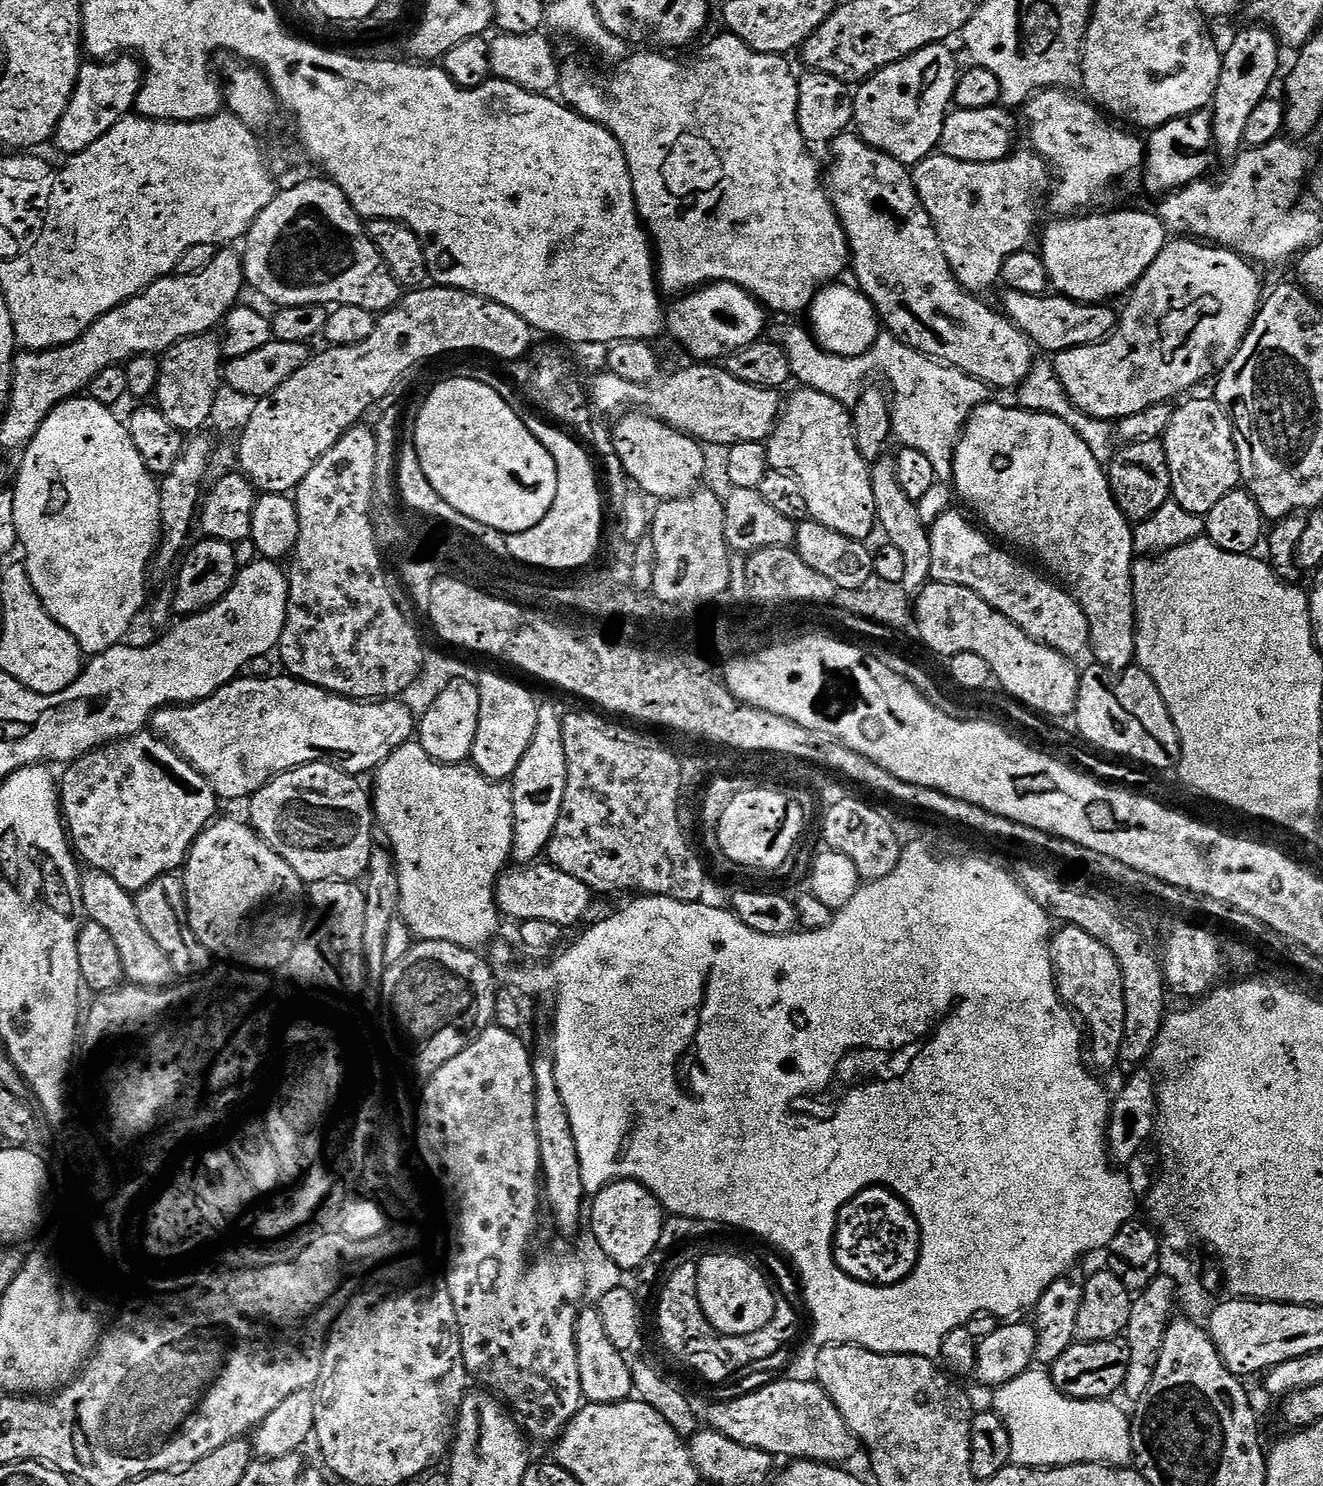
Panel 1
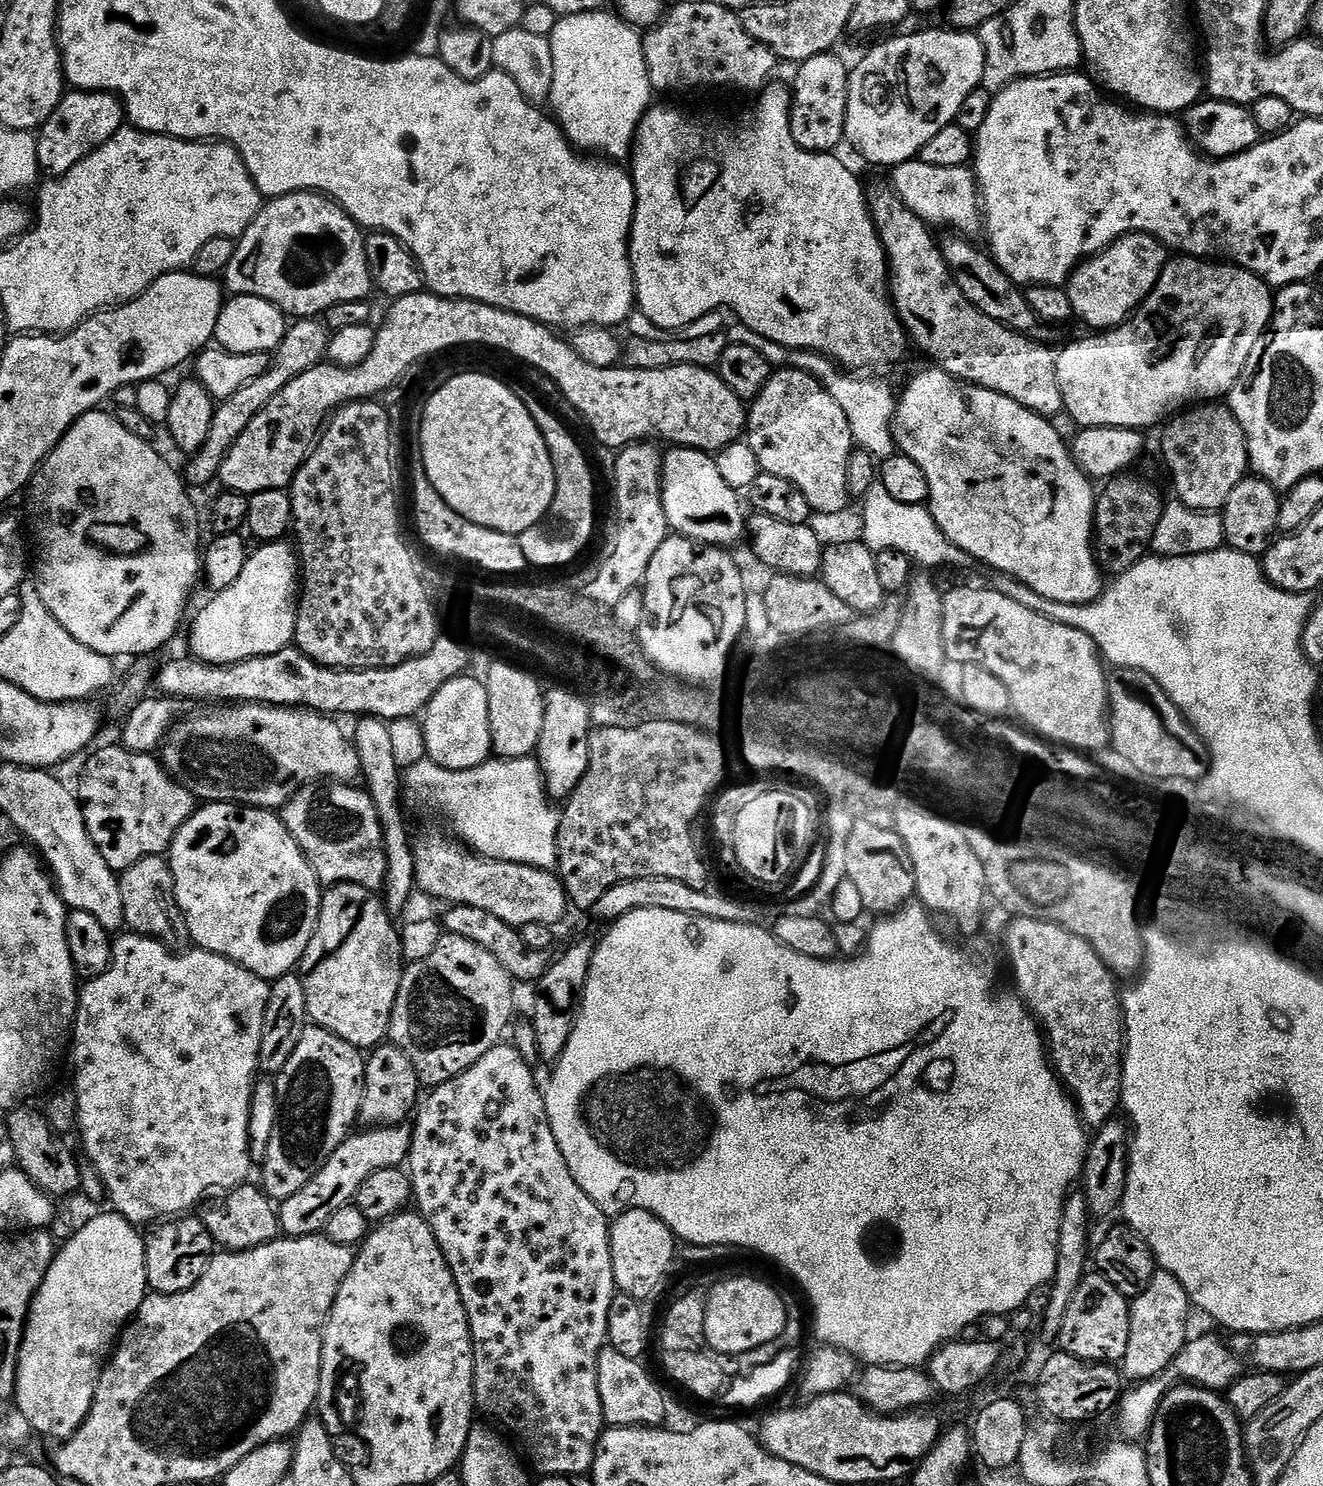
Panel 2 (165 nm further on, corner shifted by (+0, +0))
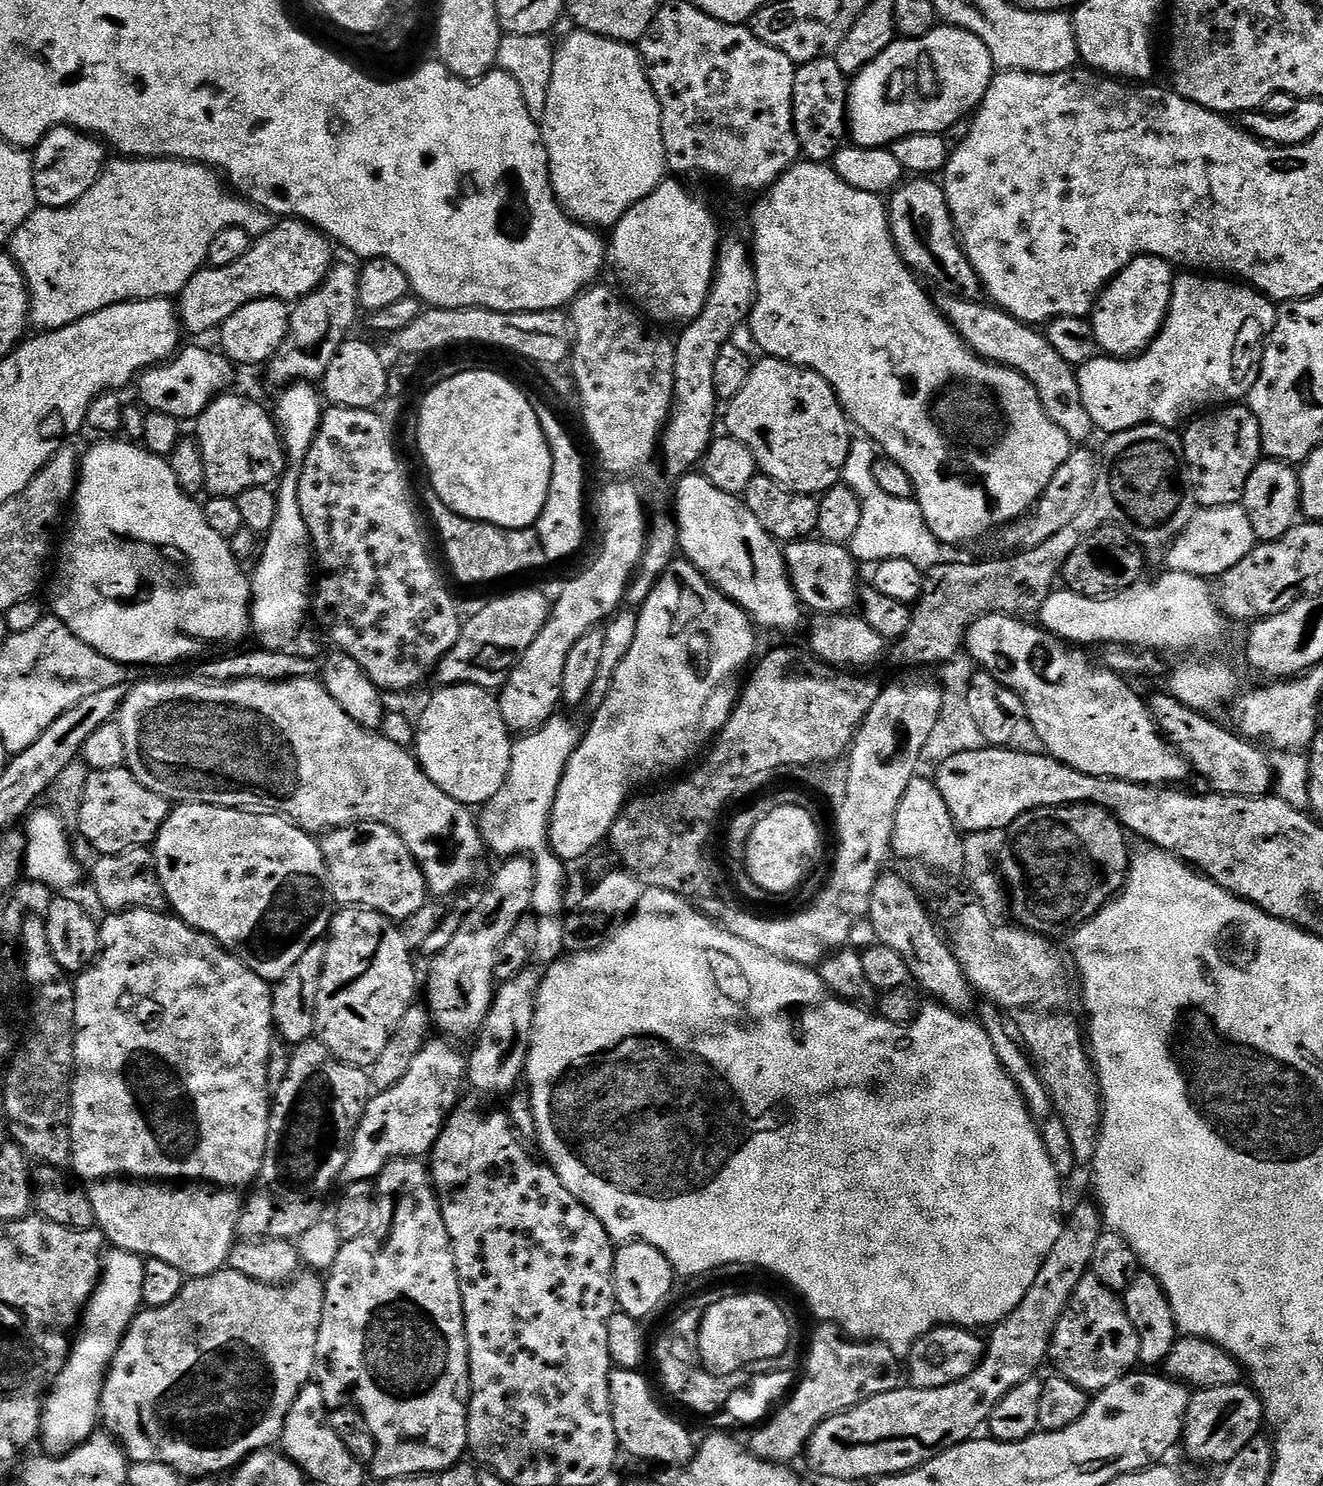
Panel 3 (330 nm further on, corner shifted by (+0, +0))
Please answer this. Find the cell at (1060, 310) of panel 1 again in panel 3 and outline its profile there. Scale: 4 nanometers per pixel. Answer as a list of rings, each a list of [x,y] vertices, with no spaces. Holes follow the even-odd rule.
[[[912,178],[901,183],[891,193],[890,199],[886,204],[888,225],[892,228],[892,238],[905,264],[913,270],[919,269],[920,259],[925,256],[940,267],[941,274],[957,288],[953,288],[957,293],[968,298],[979,297],[976,295],[981,295],[982,292],[980,279],[964,253],[964,247],[960,245],[956,223],[948,209],[943,187],[932,178]]]

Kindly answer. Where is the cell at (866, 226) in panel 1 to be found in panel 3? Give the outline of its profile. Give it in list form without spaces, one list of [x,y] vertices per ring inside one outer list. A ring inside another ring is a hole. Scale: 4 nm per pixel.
[[[956,294],[951,295],[938,300],[938,307],[954,326],[956,333],[972,347],[972,351],[977,352],[984,360],[990,360],[993,364],[1004,364],[1007,368],[1013,368],[1018,374],[1025,376],[1034,386],[1034,390],[1038,390],[1038,398],[1042,402],[1046,414],[1050,414],[1050,418],[1068,435],[1073,445],[1080,446],[1088,442],[1084,440],[1088,440],[1094,435],[1094,429],[1090,413],[1087,412],[1086,406],[1082,406],[1082,390],[1078,390],[1076,368],[1068,364],[1066,358],[1058,355],[1058,350],[1054,350],[1054,346],[1050,346],[1047,335],[1031,324],[1023,324],[1021,320],[998,307],[989,306],[987,303],[984,303],[985,305],[976,304],[980,302],[973,302],[971,299],[961,298]]]

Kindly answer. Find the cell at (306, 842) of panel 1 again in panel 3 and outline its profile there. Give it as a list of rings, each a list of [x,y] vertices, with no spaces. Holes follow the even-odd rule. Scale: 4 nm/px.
[[[362,822],[334,828],[319,841],[319,845],[329,868],[332,895],[337,905],[363,906],[403,922],[429,903],[430,891],[423,870],[414,854],[410,854],[406,842],[402,842],[390,826]]]

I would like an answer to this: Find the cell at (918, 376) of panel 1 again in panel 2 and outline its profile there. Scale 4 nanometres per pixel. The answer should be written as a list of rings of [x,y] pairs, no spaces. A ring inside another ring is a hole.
[[[736,322],[733,325],[729,325],[726,330],[728,344],[751,346],[754,350],[758,350],[774,368],[793,368],[796,371],[808,373],[818,380],[831,397],[838,402],[838,406],[842,407],[842,412],[846,414],[847,421],[850,422],[852,439],[863,451],[870,453],[878,460],[885,460],[896,454],[892,425],[895,421],[898,398],[888,383],[882,380],[872,380],[870,376],[853,376],[840,368],[835,361],[818,352],[786,348],[780,343],[764,338],[762,334],[750,330],[742,323]]]

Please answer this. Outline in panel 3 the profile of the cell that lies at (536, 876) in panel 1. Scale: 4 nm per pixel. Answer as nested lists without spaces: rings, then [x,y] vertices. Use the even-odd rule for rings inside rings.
[[[176,676],[173,680],[144,680],[133,686],[121,699],[118,709],[118,721],[122,728],[122,737],[125,742],[126,767],[146,786],[146,790],[154,790],[154,794],[162,794],[169,802],[187,802],[213,804],[218,807],[263,810],[265,813],[279,813],[285,819],[291,820],[304,832],[311,834],[327,834],[334,828],[345,828],[351,824],[362,822],[378,822],[382,826],[390,826],[402,842],[414,854],[418,866],[423,870],[428,882],[431,895],[436,898],[448,896],[459,888],[464,888],[480,872],[480,863],[484,860],[486,845],[484,837],[480,835],[480,825],[473,809],[450,798],[443,793],[427,777],[415,755],[405,745],[392,742],[379,731],[363,728],[330,698],[323,683],[319,679],[303,676],[297,680],[231,680],[223,684],[203,678],[191,680],[188,676]]]

